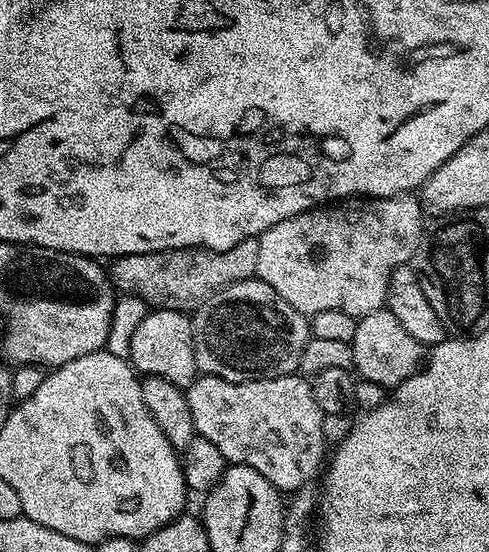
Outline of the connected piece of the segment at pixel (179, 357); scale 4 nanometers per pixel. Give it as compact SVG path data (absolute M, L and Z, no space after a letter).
M149 310L134 330L129 353L133 368L144 377L157 375L186 389L198 374L194 361L192 321L182 311Z

